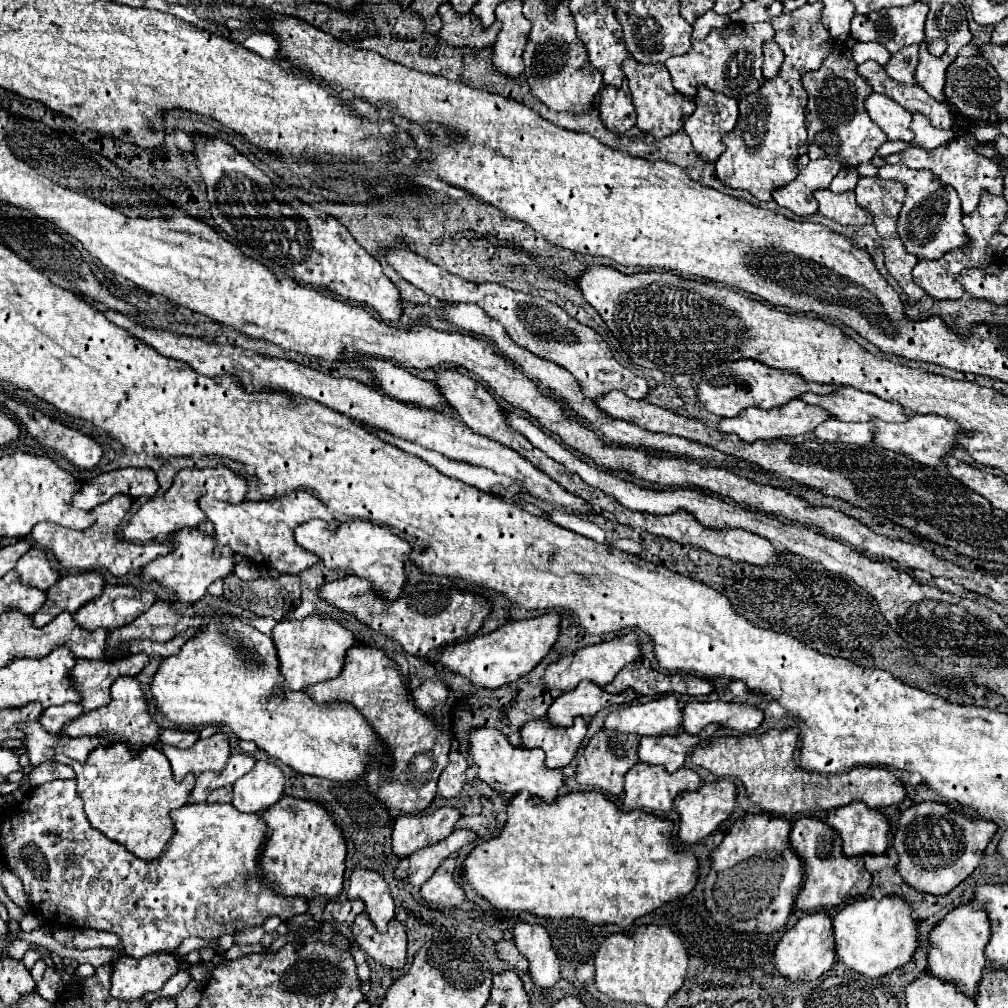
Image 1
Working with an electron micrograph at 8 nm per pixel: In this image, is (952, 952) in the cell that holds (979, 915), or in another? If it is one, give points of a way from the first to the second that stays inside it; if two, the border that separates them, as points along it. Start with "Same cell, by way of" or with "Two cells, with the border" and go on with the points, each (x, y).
Same cell, by way of (969, 937)

